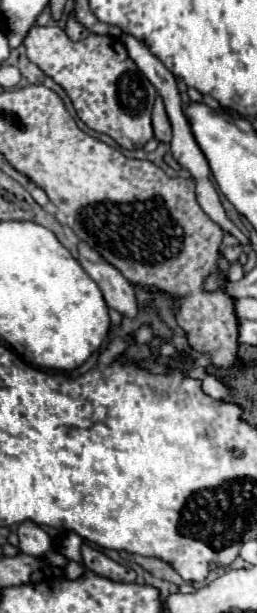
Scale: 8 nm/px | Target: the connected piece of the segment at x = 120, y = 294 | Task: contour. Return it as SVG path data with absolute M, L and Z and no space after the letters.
M78 243L78 249L80 249L78 257L80 265L100 287L108 307L116 309L120 315L128 319L134 319L138 315L138 299L132 285L122 277L118 269L114 269L104 259L98 259L98 253L90 251L86 243Z

